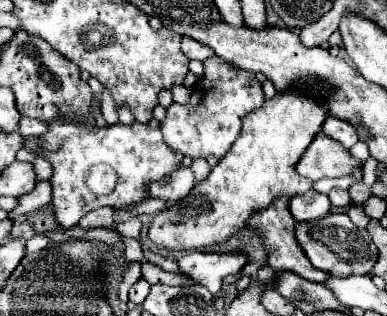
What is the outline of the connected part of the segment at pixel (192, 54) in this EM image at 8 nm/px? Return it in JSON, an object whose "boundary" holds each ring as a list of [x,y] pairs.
{"boundary":[[[181,37],[181,51],[189,59],[197,59],[197,61],[205,61],[213,55],[213,51],[209,47],[205,47],[203,43],[197,43],[195,39],[187,39],[187,37]]]}

